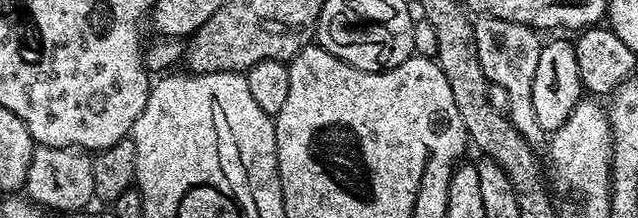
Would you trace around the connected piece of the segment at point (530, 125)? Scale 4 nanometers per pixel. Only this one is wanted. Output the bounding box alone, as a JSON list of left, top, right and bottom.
[474,16,545,143]

